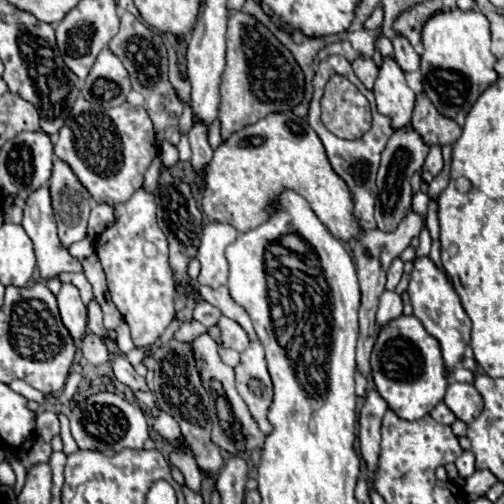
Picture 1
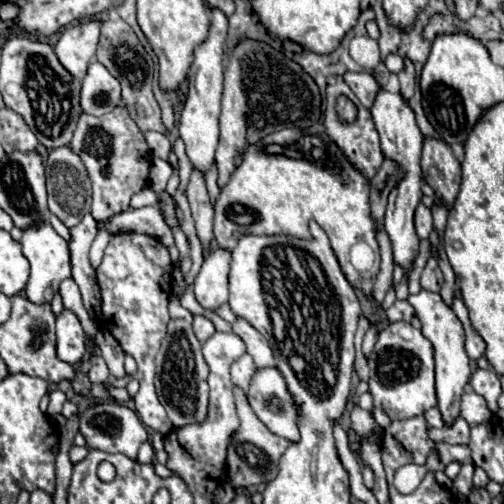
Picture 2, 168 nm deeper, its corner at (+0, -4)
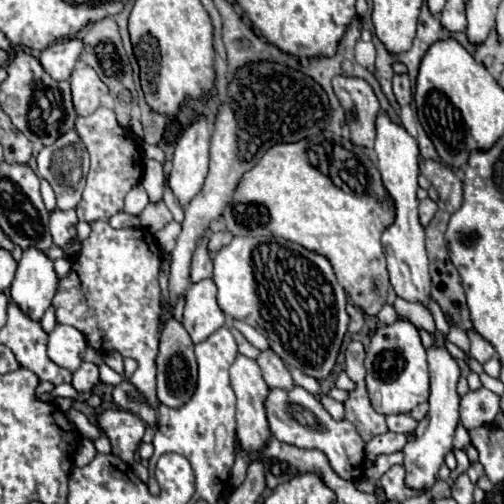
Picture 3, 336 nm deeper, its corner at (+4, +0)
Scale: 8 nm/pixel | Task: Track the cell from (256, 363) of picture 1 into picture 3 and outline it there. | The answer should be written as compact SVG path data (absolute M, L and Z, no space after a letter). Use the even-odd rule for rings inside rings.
M294 386L292 392L270 390L268 394L268 424L272 436L284 444L298 448L316 448L326 454L334 472L344 480L358 480L364 472L364 440L360 438L354 424L348 420L334 420L326 408L304 388ZM304 412L310 412L316 418L316 424L304 422Z

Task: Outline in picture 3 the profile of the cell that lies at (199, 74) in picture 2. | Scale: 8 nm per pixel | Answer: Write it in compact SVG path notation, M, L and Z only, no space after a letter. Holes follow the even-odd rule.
M198 118L196 124L188 126L176 142L168 186L182 208L200 192L204 184L208 174L208 148L210 128L204 118Z

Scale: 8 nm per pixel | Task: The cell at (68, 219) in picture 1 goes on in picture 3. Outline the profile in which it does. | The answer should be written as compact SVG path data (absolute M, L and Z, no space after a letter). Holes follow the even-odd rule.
M68 130L66 134L62 134L54 144L42 148L42 152L38 154L38 168L36 174L46 178L50 182L50 186L56 192L56 200L58 200L58 208L70 210L80 202L82 190L84 190L84 180L88 174L88 150L82 142L82 138L78 136L76 130Z

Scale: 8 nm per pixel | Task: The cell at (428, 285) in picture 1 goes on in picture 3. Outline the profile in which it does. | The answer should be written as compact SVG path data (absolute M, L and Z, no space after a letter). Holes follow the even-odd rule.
M434 336L434 348L428 350L428 366L430 366L430 410L418 422L414 434L416 438L406 442L404 446L404 468L406 468L406 488L426 492L438 478L438 470L444 464L444 456L452 452L452 436L458 426L458 402L456 382L460 378L460 368L450 352L444 348L444 336Z

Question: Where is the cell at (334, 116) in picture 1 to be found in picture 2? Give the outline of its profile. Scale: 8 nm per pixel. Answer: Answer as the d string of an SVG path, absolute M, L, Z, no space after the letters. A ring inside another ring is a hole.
M338 96L338 100L336 100L336 112L338 112L338 118L342 122L346 122L346 124L354 122L356 116L358 116L356 104L352 100L348 100L346 96Z

